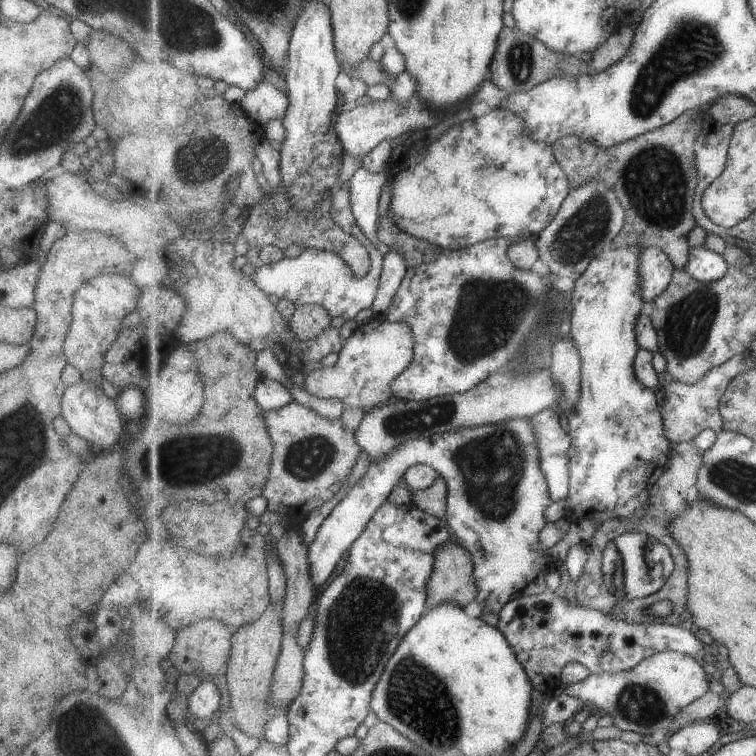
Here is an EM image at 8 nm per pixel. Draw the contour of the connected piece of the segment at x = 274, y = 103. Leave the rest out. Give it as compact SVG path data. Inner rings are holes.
M263 82L255 90L249 90L240 104L251 119L265 127L275 118L285 118L289 97L287 91L277 90L271 82Z

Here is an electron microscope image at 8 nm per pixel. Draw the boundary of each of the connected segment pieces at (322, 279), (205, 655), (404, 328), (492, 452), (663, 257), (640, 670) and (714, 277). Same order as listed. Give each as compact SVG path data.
M349 180L337 187L331 206L333 220L349 234L357 237L361 244L370 252L371 270L366 276L357 276L351 266L335 252L329 252L315 247L302 250L295 258L280 260L274 264L263 264L253 274L255 284L265 290L267 294L276 294L283 299L289 299L295 304L318 304L324 306L334 316L341 316L345 321L352 320L359 311L373 306L377 296L380 280L383 272L383 254L373 244L373 241L365 234L365 231L355 224L355 218L351 215L351 192L349 192Z
M205 618L181 629L177 634L175 646L169 655L168 668L175 668L183 674L211 676L221 672L227 658L230 658L234 634L225 622Z
M383 320L374 330L365 332L356 328L348 338L337 364L315 369L305 376L304 389L317 398L335 398L343 402L343 408L360 408L364 415L396 400L393 382L413 362L416 339L413 330L405 322Z
M530 417L517 420L488 424L473 428L460 428L449 430L443 434L436 434L431 438L415 438L409 442L403 442L389 454L387 458L381 458L379 462L369 462L368 469L363 477L347 492L330 512L323 524L317 530L314 540L311 542L309 560L311 561L311 584L320 586L325 584L339 562L343 560L345 552L351 549L355 541L365 532L365 528L372 520L377 510L388 501L389 494L397 485L401 484L405 472L416 464L432 466L447 480L448 507L446 521L449 522L456 540L473 554L474 573L479 586L478 594L474 599L482 608L482 614L492 613L498 615L504 606L514 598L525 594L539 595L547 591L545 575L558 569L559 562L547 553L545 546L541 544L540 534L545 526L545 510L553 504L552 494L549 492L548 478L545 471L541 470L541 449L536 430Z
M659 247L641 251L641 296L646 302L657 300L671 284L676 266L669 255Z
M661 651L644 658L635 668L619 674L591 673L583 682L561 687L563 692L581 701L594 704L607 712L621 730L651 735L671 726L673 718L691 702L709 692L711 677L705 672L704 661L679 651Z
M706 245L691 249L689 264L685 270L693 278L703 282L719 282L729 272L723 255L709 250Z

